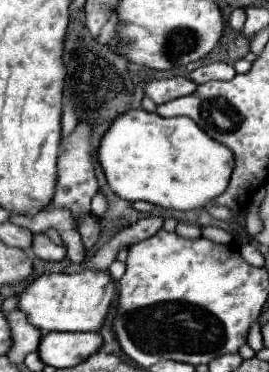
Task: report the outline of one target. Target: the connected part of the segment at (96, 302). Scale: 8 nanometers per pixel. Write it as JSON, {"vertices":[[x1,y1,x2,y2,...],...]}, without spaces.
{"vertices":[[83,270,77,274,41,274,17,294,17,310,21,310,27,316,27,322,41,332,93,332,101,328,113,298,115,282,99,270]]}

